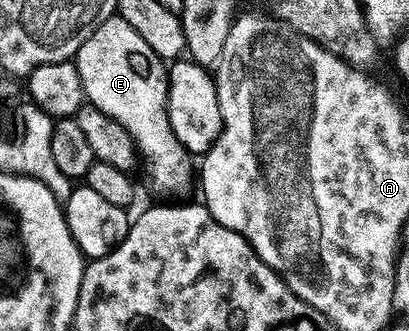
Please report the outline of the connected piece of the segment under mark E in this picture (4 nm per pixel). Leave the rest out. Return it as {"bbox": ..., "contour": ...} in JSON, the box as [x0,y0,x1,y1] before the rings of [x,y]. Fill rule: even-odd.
{"bbox":[74,17,194,195],"contour":[[[119,17],[101,18],[96,24],[96,28],[90,33],[90,37],[78,49],[74,60],[80,80],[84,86],[84,97],[87,102],[93,103],[106,117],[118,121],[125,134],[131,139],[133,148],[144,158],[144,171],[148,174],[148,183],[152,186],[152,191],[156,195],[180,195],[192,183],[194,179],[194,167],[190,153],[180,143],[174,133],[168,116],[168,71],[166,70],[165,60],[159,59],[134,33],[134,29]]]}

